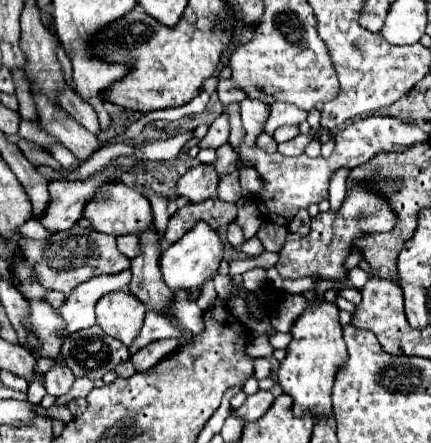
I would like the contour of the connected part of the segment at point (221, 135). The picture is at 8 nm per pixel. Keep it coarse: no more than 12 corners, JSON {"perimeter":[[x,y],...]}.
{"perimeter":[[227,115],[211,123],[199,147],[217,149],[229,141]]}

